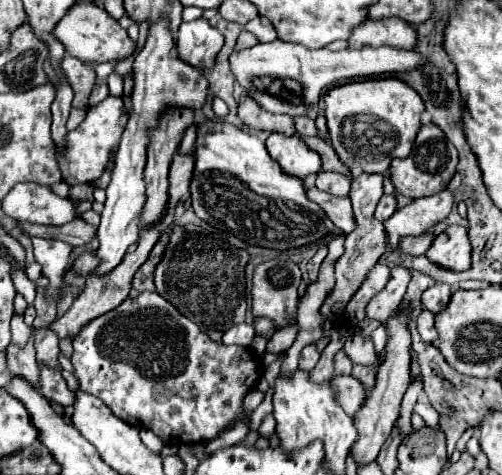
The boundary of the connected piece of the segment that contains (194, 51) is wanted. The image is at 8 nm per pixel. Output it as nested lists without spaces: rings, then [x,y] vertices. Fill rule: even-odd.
[[[195,19],[181,23],[177,31],[177,55],[193,67],[213,67],[217,53],[223,47],[223,35],[209,25],[207,19]]]

